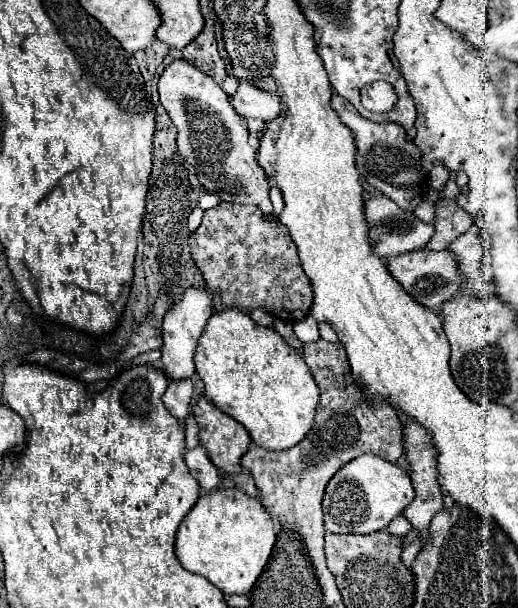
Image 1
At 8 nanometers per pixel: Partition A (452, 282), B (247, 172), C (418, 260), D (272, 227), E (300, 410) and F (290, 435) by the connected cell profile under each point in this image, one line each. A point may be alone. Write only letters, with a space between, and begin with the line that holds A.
A C
B
D
E F

